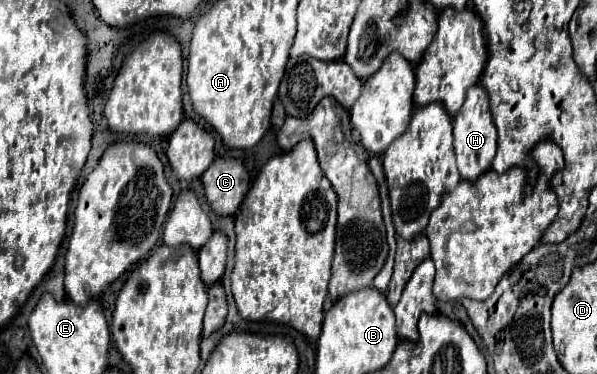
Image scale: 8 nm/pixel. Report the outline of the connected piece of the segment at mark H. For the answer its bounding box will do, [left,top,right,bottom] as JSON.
[453,85,497,181]

